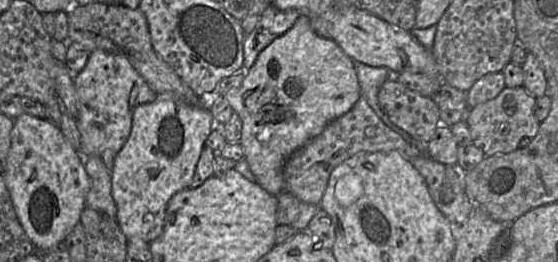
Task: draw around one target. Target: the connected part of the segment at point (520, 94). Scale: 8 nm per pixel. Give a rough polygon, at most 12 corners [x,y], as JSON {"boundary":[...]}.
{"boundary":[[505,87],[468,110],[485,156],[519,149],[540,122],[536,97]]}

